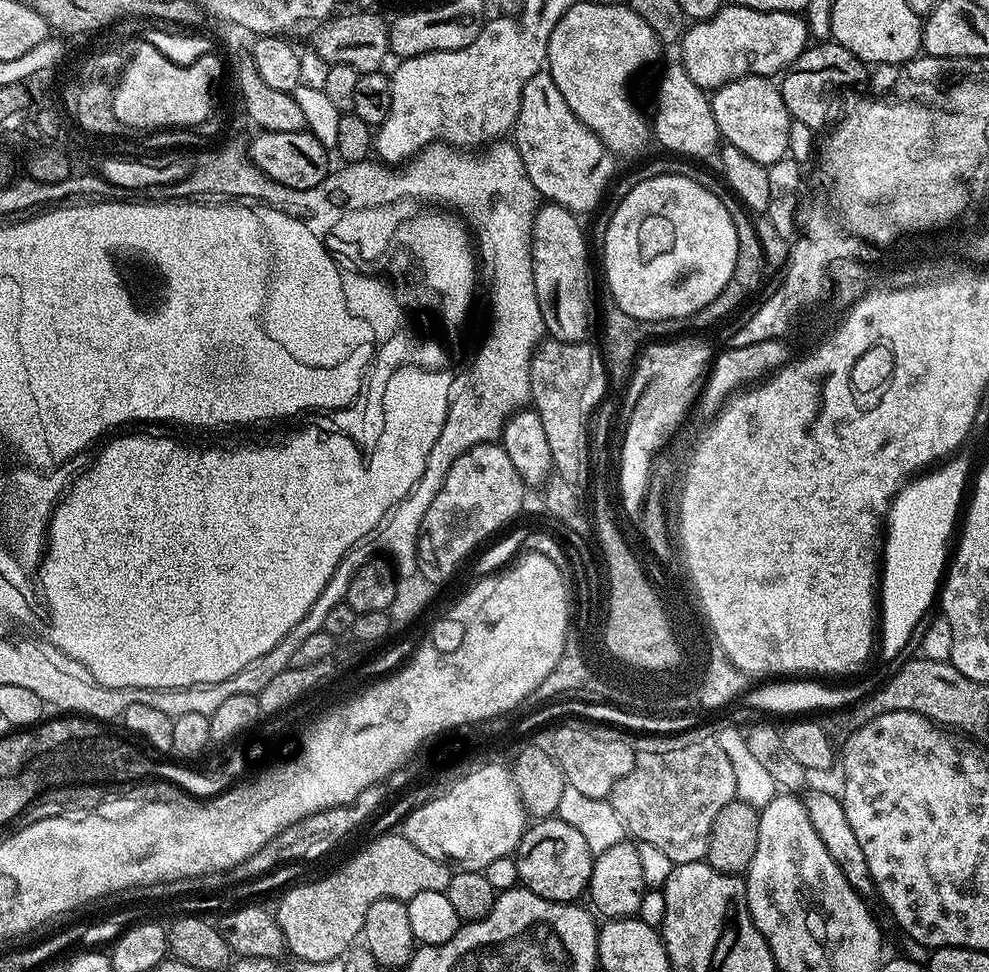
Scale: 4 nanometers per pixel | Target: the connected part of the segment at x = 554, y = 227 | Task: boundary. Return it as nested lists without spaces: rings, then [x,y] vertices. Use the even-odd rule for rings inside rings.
[[[545,203],[536,213],[532,227],[532,273],[535,276],[538,306],[542,310],[544,331],[551,339],[575,344],[587,341],[588,323],[592,320],[592,272],[588,269],[588,244],[580,229],[577,213],[560,204]]]

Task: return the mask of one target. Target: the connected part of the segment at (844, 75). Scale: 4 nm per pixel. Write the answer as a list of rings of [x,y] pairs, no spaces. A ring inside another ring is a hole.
[[[835,42],[816,44],[804,49],[804,53],[792,63],[791,68],[783,73],[778,87],[782,98],[786,102],[786,110],[792,115],[793,120],[804,122],[813,130],[819,129],[819,124],[824,120],[824,107],[828,104],[828,95],[835,88],[848,90],[853,86],[860,86],[870,72],[869,65],[858,59],[846,46]],[[816,44],[816,45],[815,45]]]

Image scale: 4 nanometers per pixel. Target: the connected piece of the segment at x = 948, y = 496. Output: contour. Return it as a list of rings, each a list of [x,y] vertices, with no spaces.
[[[964,450],[959,451],[932,471],[923,473],[907,482],[892,500],[886,517],[882,546],[880,623],[878,626],[878,634],[880,639],[882,638],[881,642],[880,639],[878,642],[878,654],[880,652],[886,660],[898,657],[906,646],[909,647],[914,629],[922,619],[925,619],[926,610],[931,604],[933,607],[935,603],[948,562],[950,546],[948,548],[947,544],[951,534],[953,537],[972,472],[972,469],[970,470],[970,458],[964,453]]]

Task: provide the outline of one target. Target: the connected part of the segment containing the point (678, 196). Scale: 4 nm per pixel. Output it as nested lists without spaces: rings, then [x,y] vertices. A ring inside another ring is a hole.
[[[669,174],[638,182],[618,203],[604,232],[604,276],[615,307],[639,320],[677,320],[714,302],[730,284],[738,236],[712,188]]]

